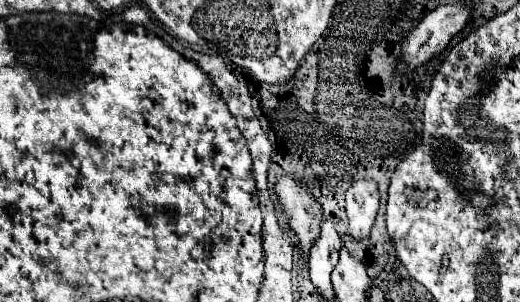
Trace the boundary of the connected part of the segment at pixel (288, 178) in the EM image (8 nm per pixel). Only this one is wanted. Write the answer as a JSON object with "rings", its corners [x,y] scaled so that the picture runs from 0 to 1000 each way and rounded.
{"rings":[[[558,573],[535,579],[535,606],[531,606],[527,632],[535,639],[542,685],[558,719],[554,725],[558,758],[577,791],[577,818],[581,818],[585,851],[592,851],[592,831],[615,765],[615,705],[619,705],[615,672],[608,672],[600,639],[588,632],[569,599],[569,586],[562,586]]]}

